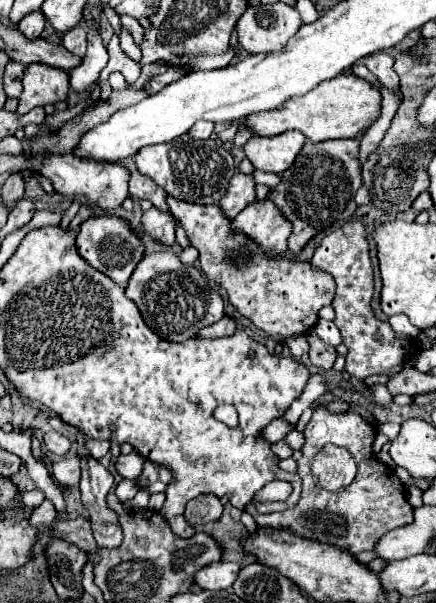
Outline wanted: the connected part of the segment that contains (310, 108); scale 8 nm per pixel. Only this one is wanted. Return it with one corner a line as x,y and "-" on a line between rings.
355,74
335,76
335,80
325,80
313,92
291,98
279,108
269,112
249,114
241,126
249,126
257,136
279,136
287,130
299,130
311,142
323,142
333,138
355,138
363,128
371,126
381,112
381,94
363,78

